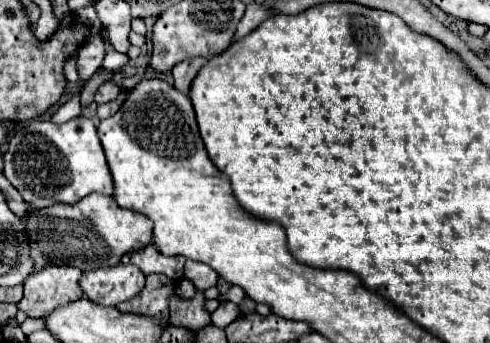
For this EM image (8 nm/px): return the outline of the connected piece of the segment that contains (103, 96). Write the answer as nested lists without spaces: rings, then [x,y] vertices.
[[[106,82],[106,84],[102,84],[102,86],[98,88],[98,92],[96,92],[96,96],[94,96],[94,102],[96,102],[96,104],[110,102],[110,100],[114,100],[118,94],[122,94],[122,92],[130,92],[130,90],[118,86],[118,84],[114,84],[114,82]]]

